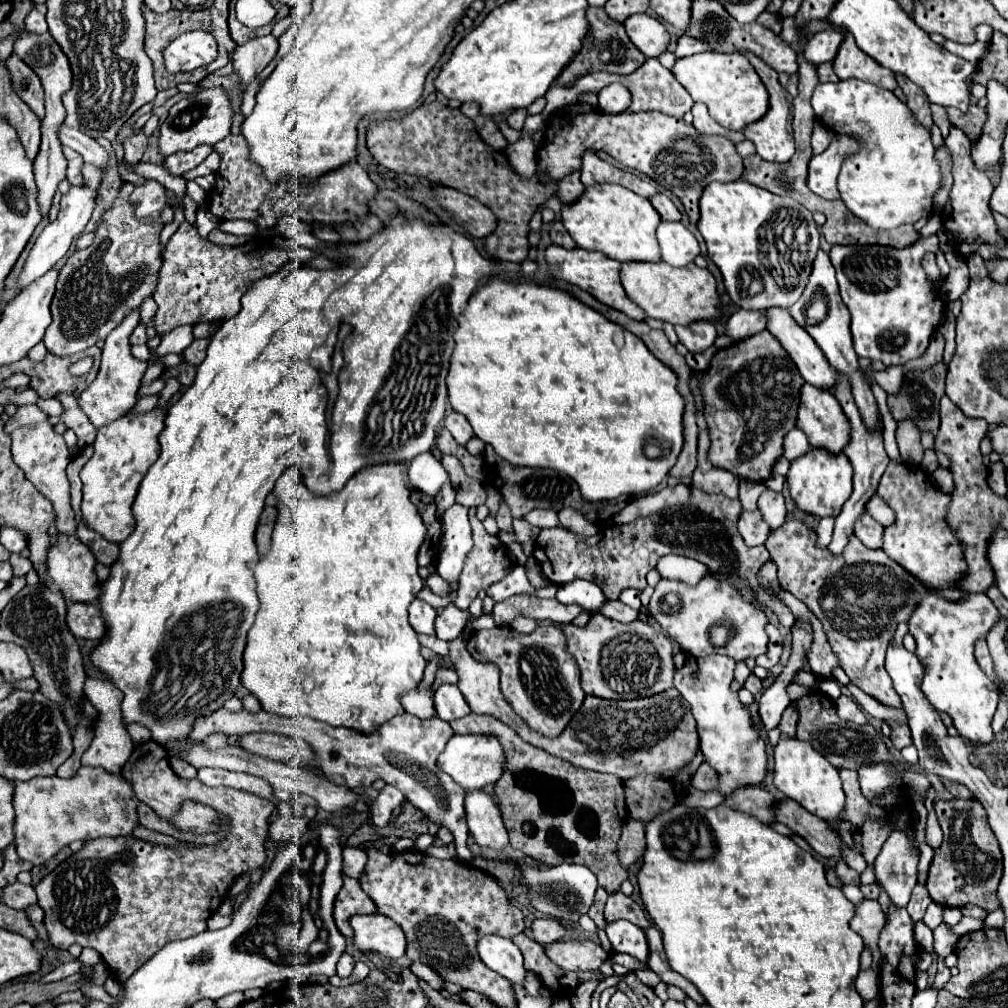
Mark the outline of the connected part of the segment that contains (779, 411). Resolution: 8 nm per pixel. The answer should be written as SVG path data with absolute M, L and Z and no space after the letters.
M767 331L755 333L743 341L737 341L729 347L719 349L709 363L709 369L701 375L701 391L705 401L705 417L709 435L713 433L713 447L709 449L709 461L753 483L765 483L773 475L775 461L783 455L783 437L795 427L797 407L799 407L799 389L805 381L801 379L797 367L781 345L767 335Z

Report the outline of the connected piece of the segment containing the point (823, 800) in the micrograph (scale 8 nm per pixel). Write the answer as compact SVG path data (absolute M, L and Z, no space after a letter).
M781 739L779 741L779 745L775 747L775 753L773 753L773 783L781 793L795 799L809 813L813 813L825 821L839 819L839 815L843 811L845 793L841 787L839 771L821 753L817 753L811 747L811 743L805 743L799 739Z

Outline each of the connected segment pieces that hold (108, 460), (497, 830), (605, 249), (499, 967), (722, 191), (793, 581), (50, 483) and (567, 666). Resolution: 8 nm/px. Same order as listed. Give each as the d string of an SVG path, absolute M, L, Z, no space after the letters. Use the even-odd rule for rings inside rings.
M155 407L147 413L127 411L97 431L97 439L93 443L95 453L81 469L81 513L87 527L103 535L107 541L121 543L121 539L133 531L133 515L129 507L133 503L133 495L137 493L137 483L141 483L145 471L159 455L159 435L165 429L165 415L167 411L161 407Z
M473 791L465 797L465 811L469 833L479 845L493 849L505 849L509 843L507 829L503 825L495 799L485 791Z
M595 183L585 187L573 203L563 203L561 219L577 247L589 251L601 251L603 255L617 261L659 261L659 247L655 239L655 229L661 217L653 205L617 183Z
M487 935L479 939L477 951L483 963L489 965L495 973L503 975L511 983L525 985L527 971L523 967L523 955L511 939L505 939L499 935Z
M747 181L709 183L701 197L701 219L697 223L711 261L719 267L731 301L743 309L763 311L769 307L791 307L799 297L803 283L791 291L781 289L771 271L759 259L759 229L777 209L777 197ZM757 283L757 287L753 287Z
M791 519L785 521L783 527L769 533L765 547L771 555L771 561L779 567L781 587L785 587L797 599L801 599L815 613L815 617L823 623L827 641L833 653L837 655L841 669L851 679L851 683L855 683L859 689L863 689L867 695L875 697L881 703L901 707L901 699L895 693L891 677L885 671L885 651L889 647L889 639L895 633L895 627L901 621L909 621L919 601L937 591L933 591L931 587L921 583L915 575L905 571L899 563L889 559L881 549L865 547L855 535L849 537L845 551L839 555L831 553L827 547L817 547L817 533L811 527L807 527L803 521L791 521Z
M41 423L41 425L27 425L27 427L17 427L11 433L13 439L13 459L15 463L25 471L27 479L37 487L39 493L43 493L55 507L57 513L57 529L65 533L75 533L75 519L73 511L69 505L69 481L65 477L65 467L71 461L69 449L63 441L63 435L53 431L51 423Z
M493 627L489 631L475 631L469 637L469 653L477 661L493 661L501 669L501 691L507 703L513 707L513 711L537 733L545 737L557 737L563 733L565 725L571 721L571 717L577 713L577 709L583 703L585 693L579 685L577 665L573 663L573 657L565 651L565 637L555 627L537 627L533 633L523 635L517 633L513 627Z

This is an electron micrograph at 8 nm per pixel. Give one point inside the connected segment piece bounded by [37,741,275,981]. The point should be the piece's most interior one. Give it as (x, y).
(126, 898)

